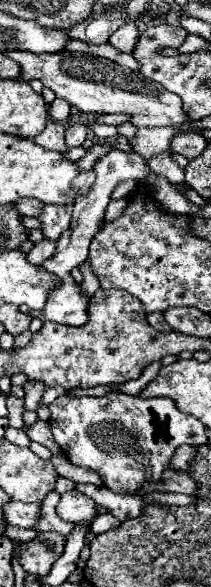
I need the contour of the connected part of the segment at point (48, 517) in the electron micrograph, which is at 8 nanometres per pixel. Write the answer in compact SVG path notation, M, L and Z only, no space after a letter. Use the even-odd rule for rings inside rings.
M50 492L44 500L42 500L42 510L40 510L40 524L36 524L34 530L40 530L40 532L48 532L48 530L54 530L54 532L60 532L62 536L68 536L74 528L74 524L70 522L64 522L58 514L56 514L56 504L58 504L58 492Z

